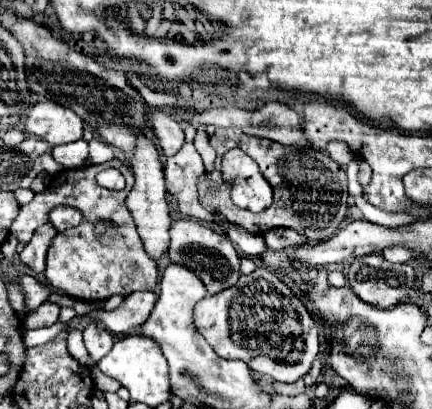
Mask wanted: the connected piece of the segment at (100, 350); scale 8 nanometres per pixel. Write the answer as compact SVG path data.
M91 322L91 324L85 328L83 340L85 340L85 346L87 346L87 350L89 350L89 354L91 354L91 358L93 358L95 362L99 362L99 360L111 350L111 346L113 346L113 334L107 332L107 330L105 330L101 324L97 324L97 322Z

